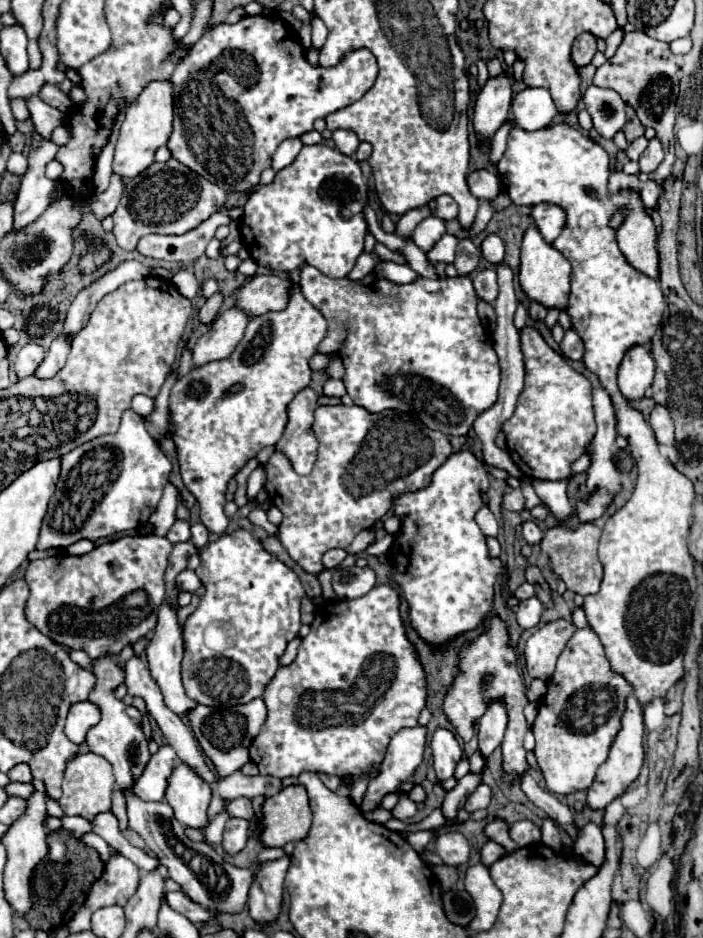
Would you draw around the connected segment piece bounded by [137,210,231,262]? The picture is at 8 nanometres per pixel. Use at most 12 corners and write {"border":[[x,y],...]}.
{"border":[[219,210],[187,234],[143,236],[143,256],[193,262],[215,230],[229,222]]}

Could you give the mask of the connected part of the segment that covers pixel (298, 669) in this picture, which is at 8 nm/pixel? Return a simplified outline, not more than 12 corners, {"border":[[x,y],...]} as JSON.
{"border":[[399,592],[325,602],[263,694],[263,776],[339,778],[417,726]]}

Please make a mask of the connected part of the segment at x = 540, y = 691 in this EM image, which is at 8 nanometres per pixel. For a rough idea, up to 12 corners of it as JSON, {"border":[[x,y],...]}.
{"border":[[533,680],[527,690],[529,702],[539,702],[547,692],[543,680]]}

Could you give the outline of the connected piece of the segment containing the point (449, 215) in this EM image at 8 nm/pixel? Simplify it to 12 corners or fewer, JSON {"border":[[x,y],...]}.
{"border":[[439,196],[435,216],[453,220],[457,204],[451,196]]}

